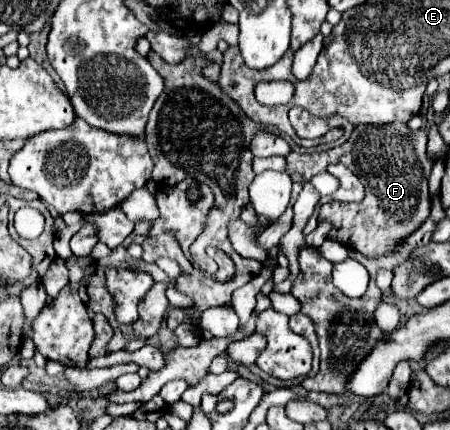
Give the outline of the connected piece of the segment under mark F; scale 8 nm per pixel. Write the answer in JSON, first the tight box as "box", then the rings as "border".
{"box":[286,123,434,257],"border":[[[406,123],[362,125],[356,127],[350,139],[340,147],[306,155],[290,151],[286,155],[286,171],[298,171],[306,179],[310,179],[316,173],[326,171],[330,163],[352,167],[364,185],[366,197],[360,203],[324,203],[320,207],[318,221],[330,221],[332,229],[328,233],[328,239],[336,239],[338,243],[368,257],[378,257],[396,251],[402,239],[416,231],[430,215],[428,177],[434,159],[426,155],[426,143],[426,131],[410,131]]]}

